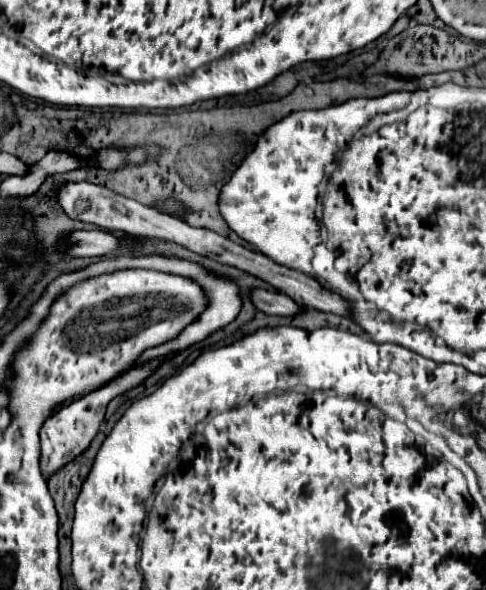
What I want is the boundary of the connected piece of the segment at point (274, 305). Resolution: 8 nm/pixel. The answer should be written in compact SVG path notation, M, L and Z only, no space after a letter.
M252 289L250 301L254 303L256 309L268 315L296 315L300 311L300 305L296 305L288 295L268 289Z

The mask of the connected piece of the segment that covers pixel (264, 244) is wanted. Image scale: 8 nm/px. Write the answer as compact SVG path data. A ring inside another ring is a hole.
M394 91L382 97L358 97L348 99L340 105L332 105L326 109L298 111L290 113L284 119L272 123L256 141L254 149L244 155L238 169L232 173L230 181L220 191L220 215L226 225L242 237L246 243L256 247L256 251L264 253L278 265L298 269L306 275L312 275L312 247L320 243L320 223L314 217L314 205L318 199L318 185L326 179L326 165L334 161L334 153L350 141L358 129L370 121L376 113L388 113L394 109L404 109L410 103L410 92Z

